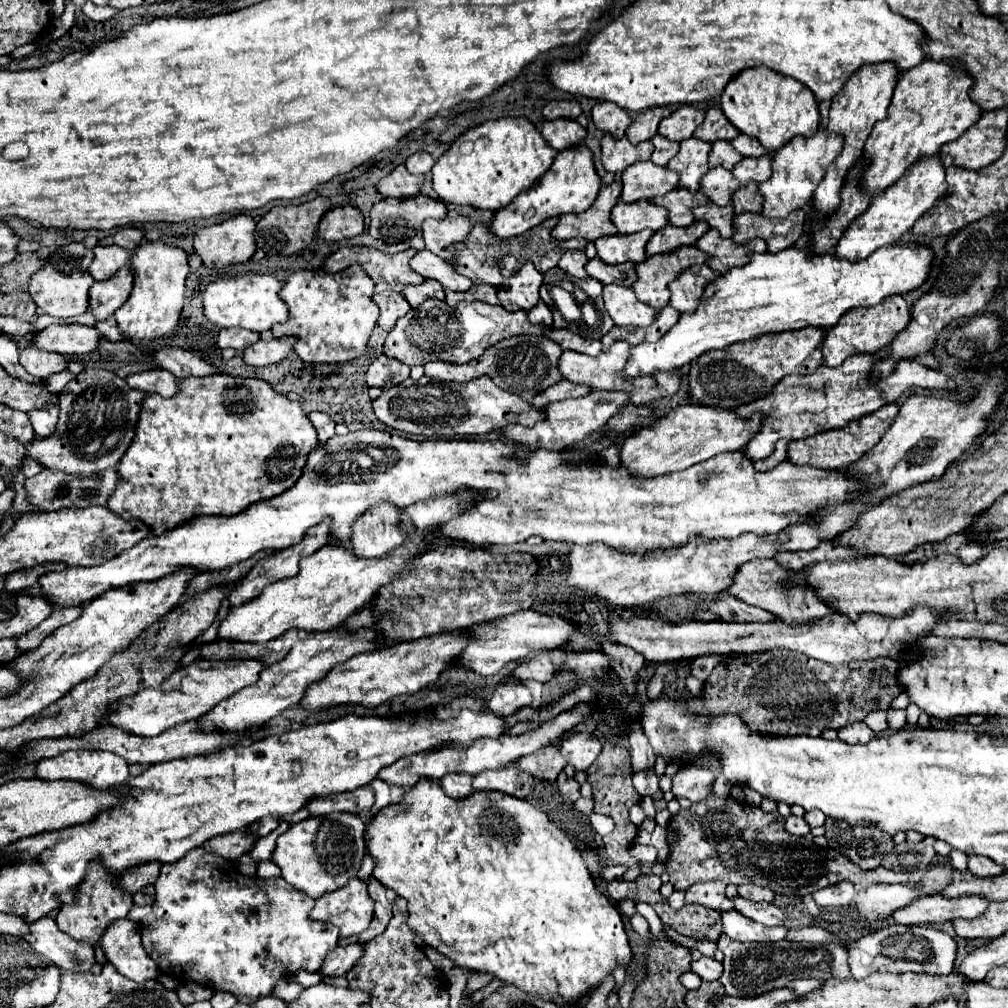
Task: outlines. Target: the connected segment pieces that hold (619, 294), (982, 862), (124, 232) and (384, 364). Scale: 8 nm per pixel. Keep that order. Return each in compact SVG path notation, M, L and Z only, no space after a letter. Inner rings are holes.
M604 285L604 303L606 311L610 313L614 325L634 325L634 327L648 327L654 323L658 311L640 303L636 293L628 287L620 285Z
M970 855L968 869L978 877L994 877L994 875L1000 875L1004 871L1004 867L992 863L992 859L982 857L982 855Z
M128 227L128 229L120 229L118 233L106 237L100 241L100 245L120 245L128 251L134 251L144 239L144 231L136 229L136 227Z
M386 355L376 357L370 363L368 371L366 371L368 387L380 387L380 389L400 385L408 377L410 377L410 367L400 363L400 361L396 361L396 359L392 359L392 357L386 357Z

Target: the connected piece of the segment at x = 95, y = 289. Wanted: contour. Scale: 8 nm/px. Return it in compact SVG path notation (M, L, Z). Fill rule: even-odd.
M126 263L122 269L118 269L116 275L112 275L106 281L98 281L90 289L90 311L96 319L106 319L114 315L118 307L124 305L128 295L134 287L134 273L130 263Z

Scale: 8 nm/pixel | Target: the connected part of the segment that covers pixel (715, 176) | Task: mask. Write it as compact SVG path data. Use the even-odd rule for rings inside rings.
M724 167L710 169L700 183L700 191L708 195L710 201L716 205L730 205L730 199L738 187L740 187L740 181L734 179L734 175Z

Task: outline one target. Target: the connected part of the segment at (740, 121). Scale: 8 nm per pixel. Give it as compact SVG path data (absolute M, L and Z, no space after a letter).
M748 67L736 81L728 83L720 95L720 109L732 125L750 137L756 137L768 151L778 151L792 137L814 135L820 123L818 101L812 91L794 77L780 75L768 67Z

